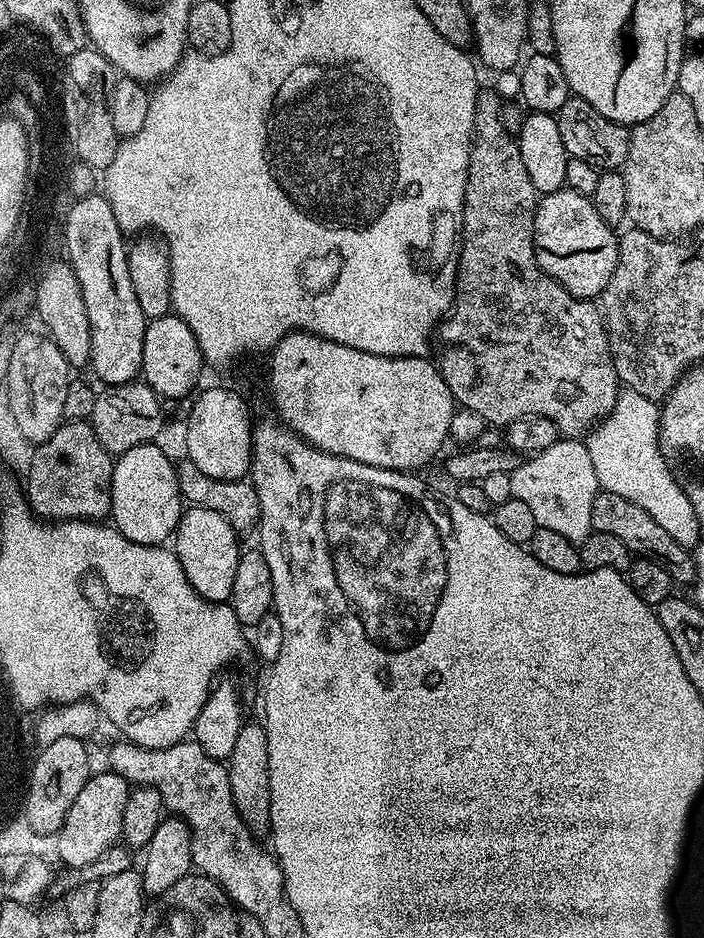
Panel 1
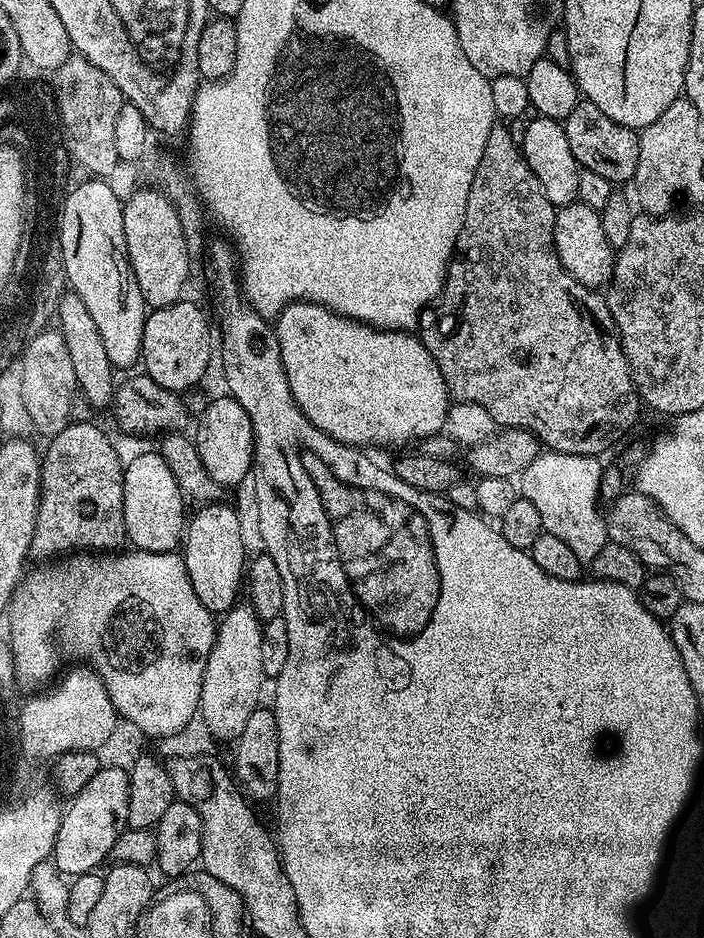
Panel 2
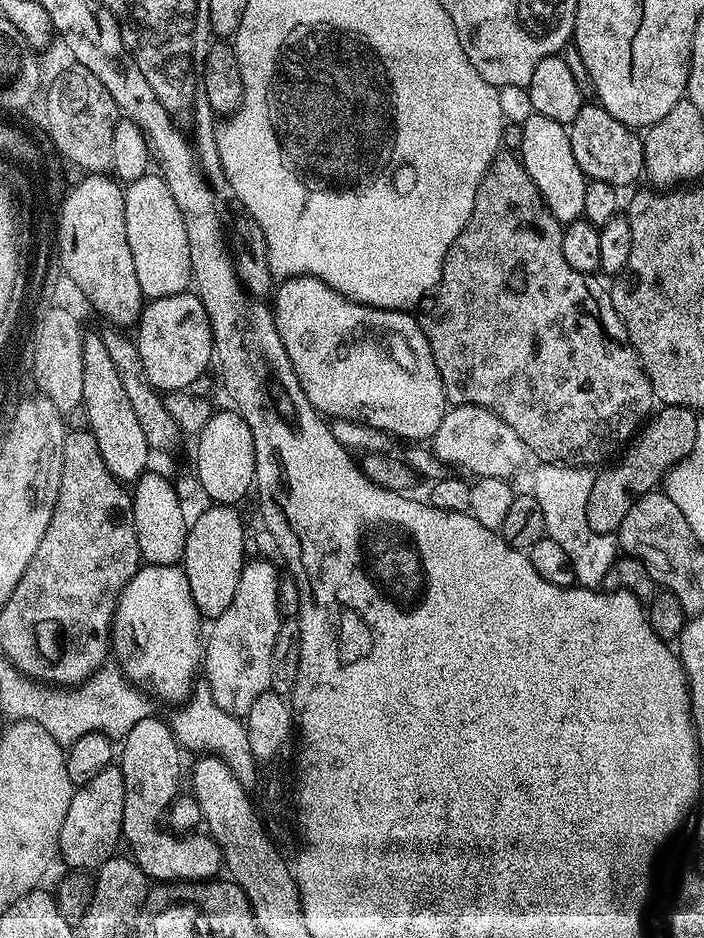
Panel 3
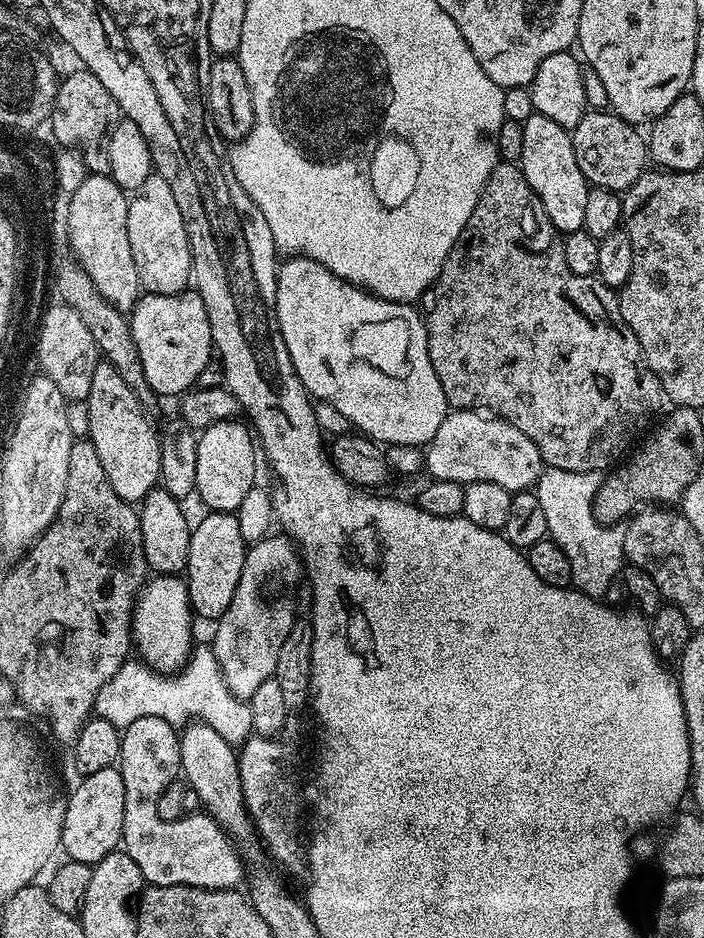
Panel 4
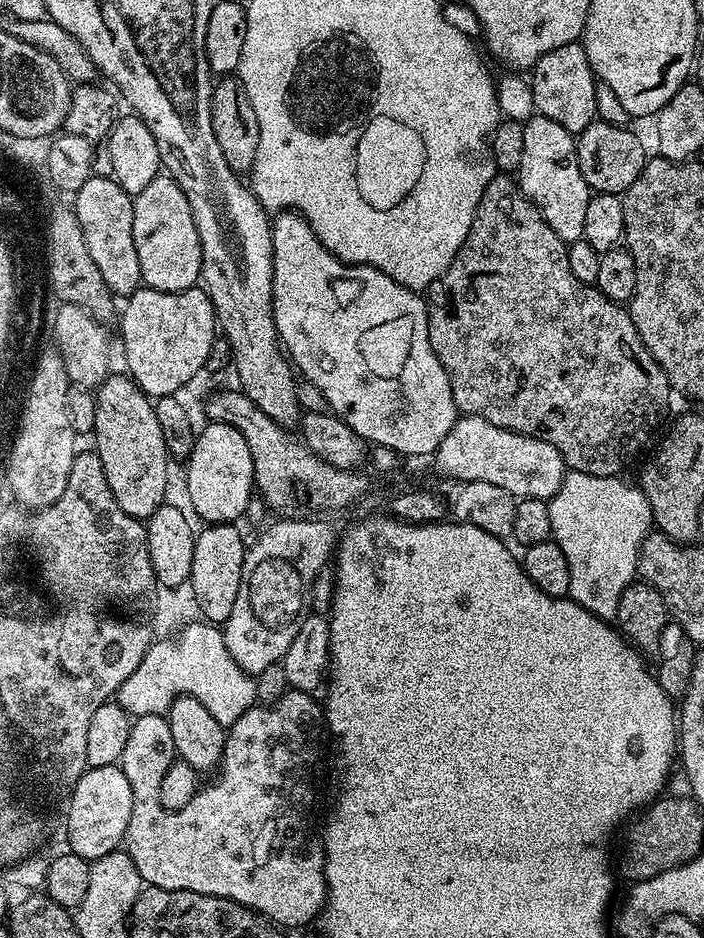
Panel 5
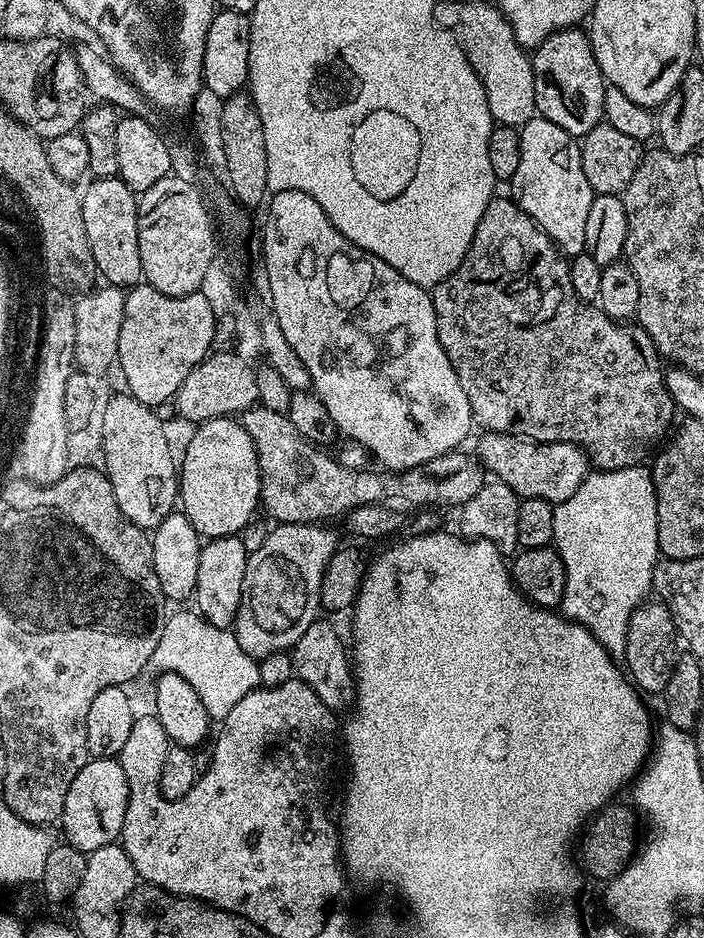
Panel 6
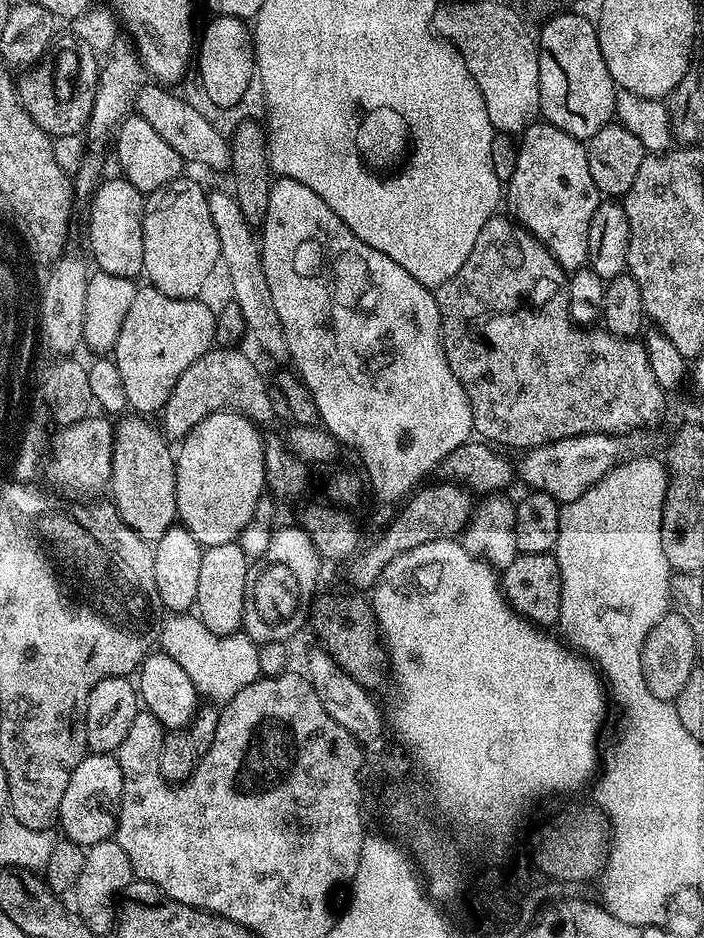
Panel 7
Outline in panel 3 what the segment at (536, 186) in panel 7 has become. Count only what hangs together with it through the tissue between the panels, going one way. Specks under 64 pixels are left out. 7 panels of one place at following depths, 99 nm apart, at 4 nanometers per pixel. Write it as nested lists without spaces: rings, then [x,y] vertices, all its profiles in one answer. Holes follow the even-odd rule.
[[[535,114],[526,118],[522,124],[522,146],[518,149],[518,155],[524,163],[526,174],[534,178],[534,186],[538,186],[550,214],[554,214],[559,224],[567,226],[583,217],[582,205],[589,179],[578,166],[574,150],[570,150],[570,138],[565,125],[554,122],[554,118]]]

